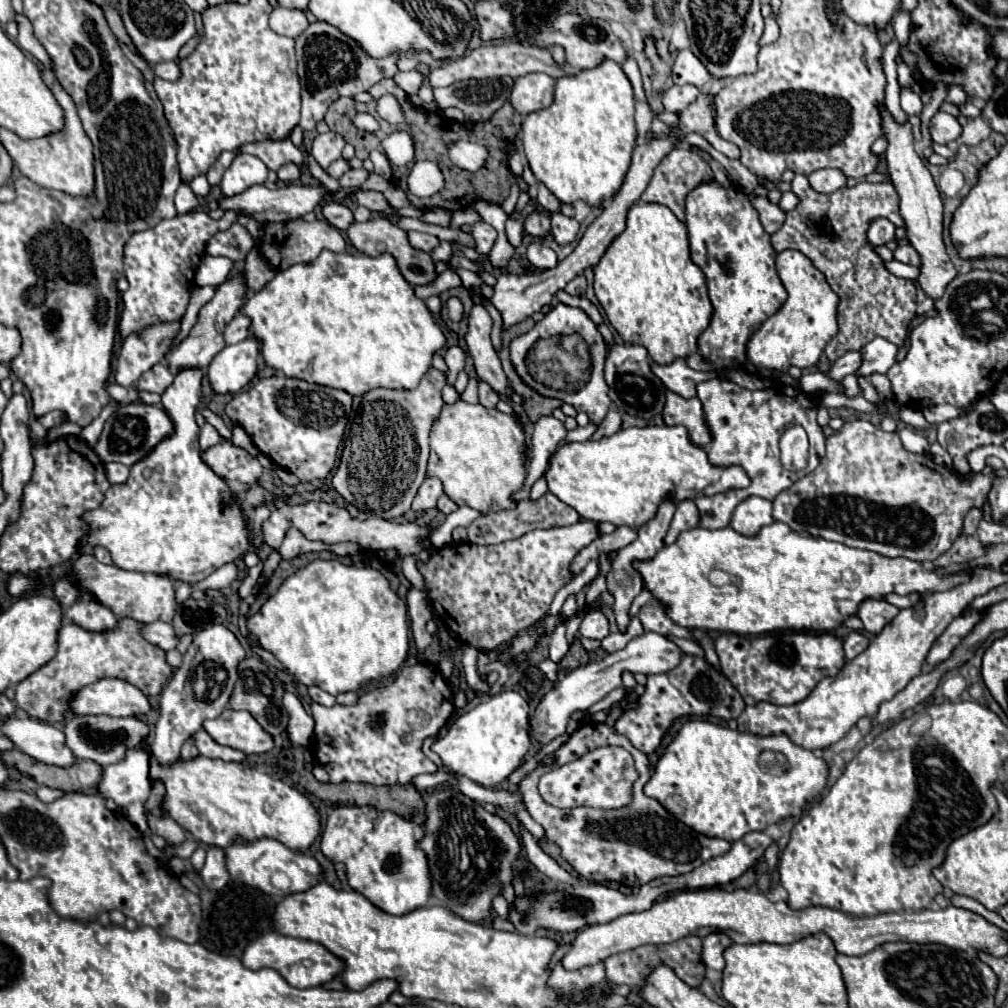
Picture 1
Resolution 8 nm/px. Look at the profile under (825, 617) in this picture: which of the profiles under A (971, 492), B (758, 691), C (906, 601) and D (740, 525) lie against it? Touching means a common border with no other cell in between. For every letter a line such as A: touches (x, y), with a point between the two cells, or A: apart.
A: touches (844, 543)
B: touches (776, 631)
C: touches (903, 594)
D: touches (745, 534)

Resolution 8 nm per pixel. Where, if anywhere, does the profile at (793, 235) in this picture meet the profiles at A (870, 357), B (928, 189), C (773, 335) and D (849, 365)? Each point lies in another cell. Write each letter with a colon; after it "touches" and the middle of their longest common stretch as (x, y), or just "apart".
A: touches (882, 338)
B: touches (899, 204)
C: touches (838, 301)
D: touches (843, 354)

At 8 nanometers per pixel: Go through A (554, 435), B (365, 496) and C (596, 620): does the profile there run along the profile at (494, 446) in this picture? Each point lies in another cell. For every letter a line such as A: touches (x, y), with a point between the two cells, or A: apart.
A: touches (525, 476)
B: touches (429, 439)
C: apart

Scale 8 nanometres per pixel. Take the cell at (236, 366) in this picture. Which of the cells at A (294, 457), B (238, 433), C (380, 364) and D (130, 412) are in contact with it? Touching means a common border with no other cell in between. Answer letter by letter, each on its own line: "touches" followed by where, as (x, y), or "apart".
A: touches (245, 387)
B: apart
C: touches (260, 342)
D: apart

